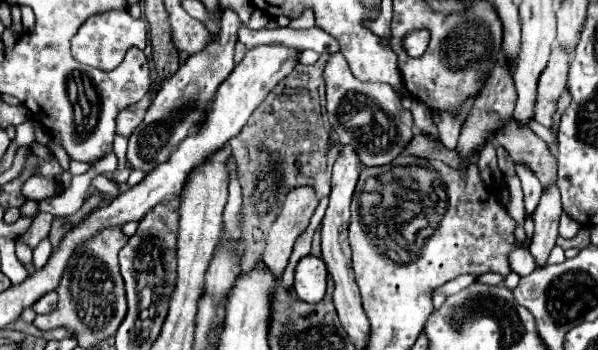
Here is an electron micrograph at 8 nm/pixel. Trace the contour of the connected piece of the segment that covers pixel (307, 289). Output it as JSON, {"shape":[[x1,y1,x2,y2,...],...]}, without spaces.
{"shape":[[305,256,299,260,297,268,295,268,295,294,299,300,303,302,309,302,309,304,315,304,315,300,323,300,325,296,325,290,327,290,327,268,325,268,325,262,317,256]]}

